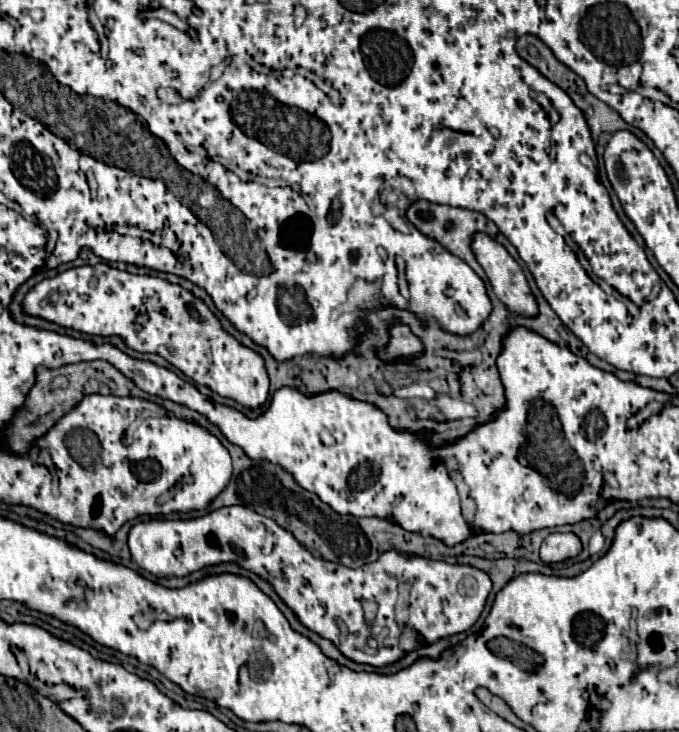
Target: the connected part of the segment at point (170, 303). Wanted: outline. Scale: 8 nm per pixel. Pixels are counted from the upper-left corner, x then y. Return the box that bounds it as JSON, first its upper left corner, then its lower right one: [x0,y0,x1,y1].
[23,262,269,408]

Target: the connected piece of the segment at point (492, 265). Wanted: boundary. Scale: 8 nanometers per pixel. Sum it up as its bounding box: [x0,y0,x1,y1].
[471,232,537,316]

